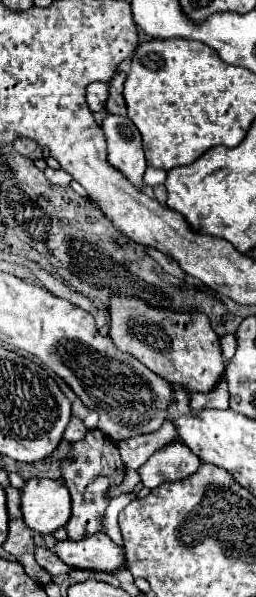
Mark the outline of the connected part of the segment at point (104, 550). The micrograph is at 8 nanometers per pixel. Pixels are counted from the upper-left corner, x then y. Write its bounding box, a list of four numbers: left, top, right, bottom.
[54,533,126,573]

